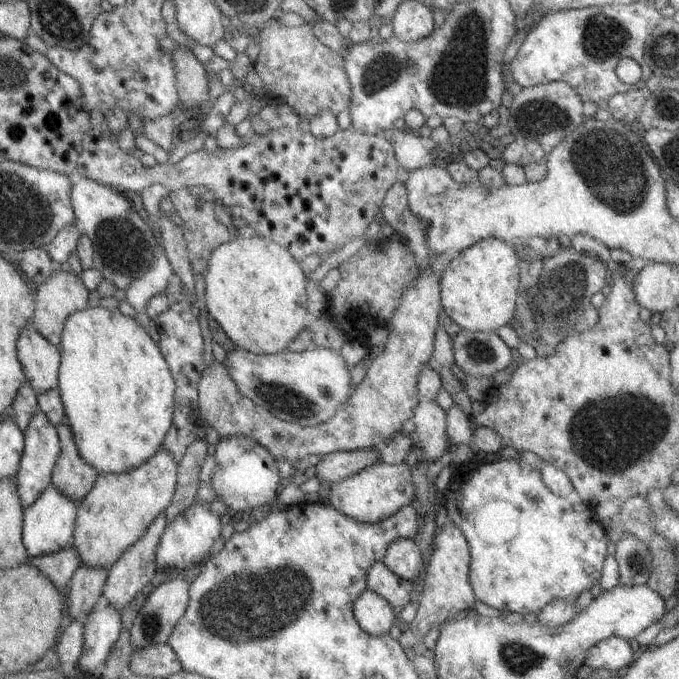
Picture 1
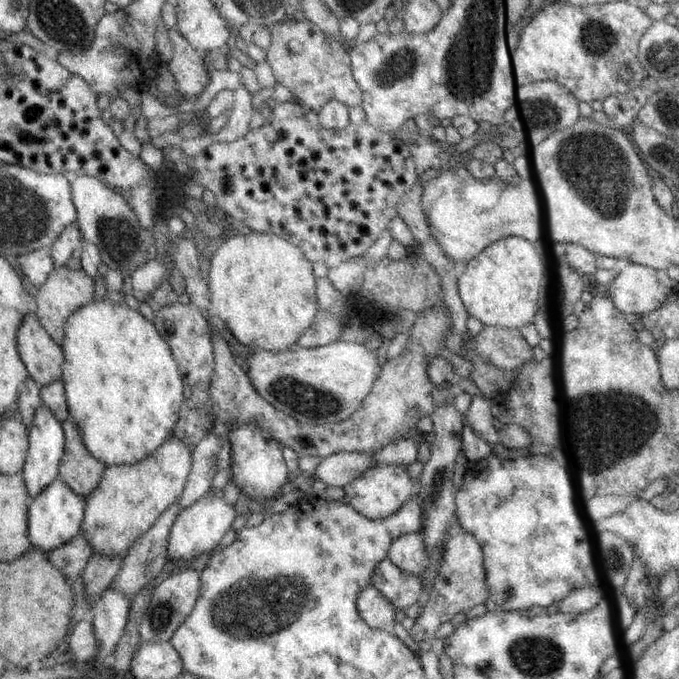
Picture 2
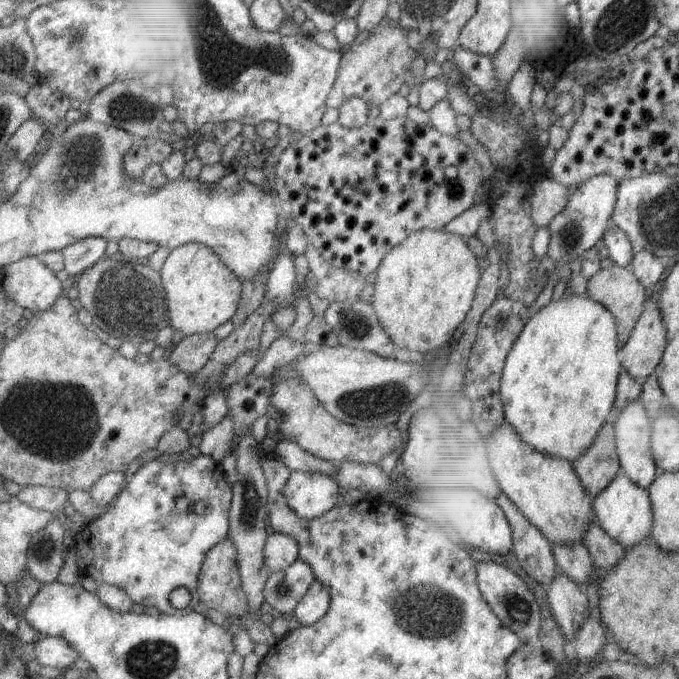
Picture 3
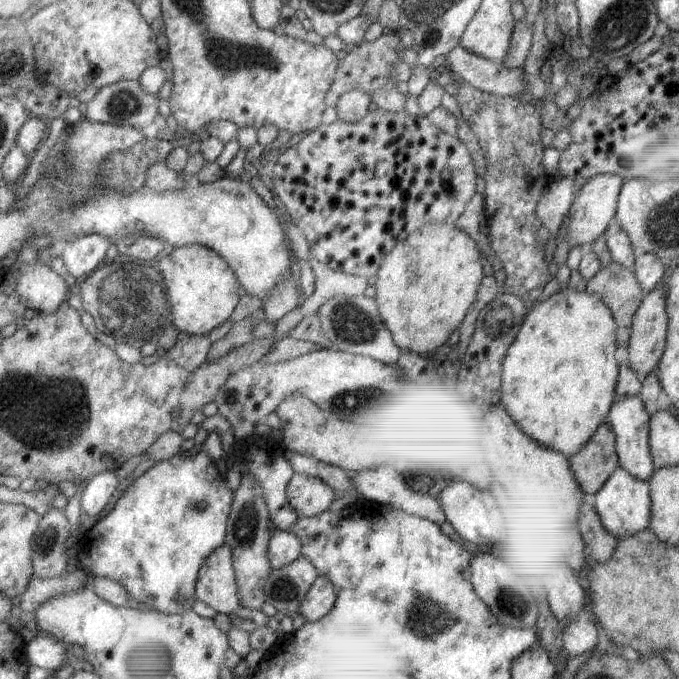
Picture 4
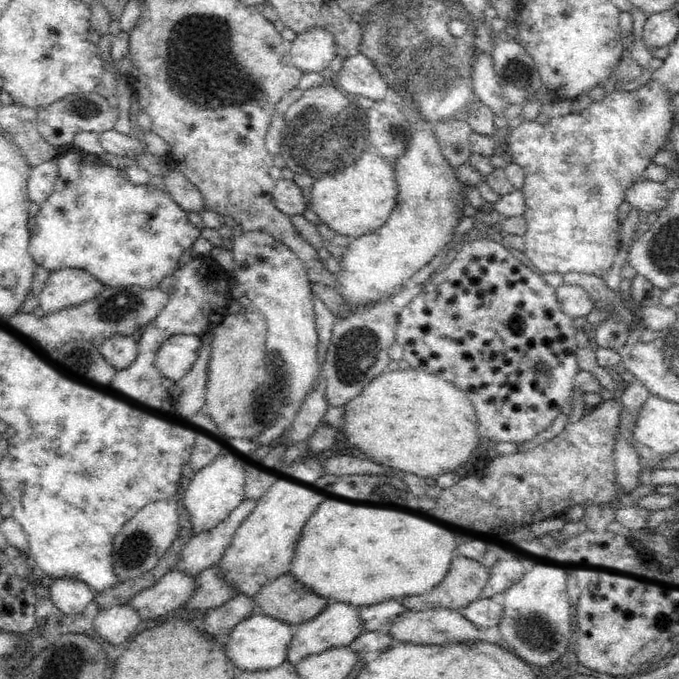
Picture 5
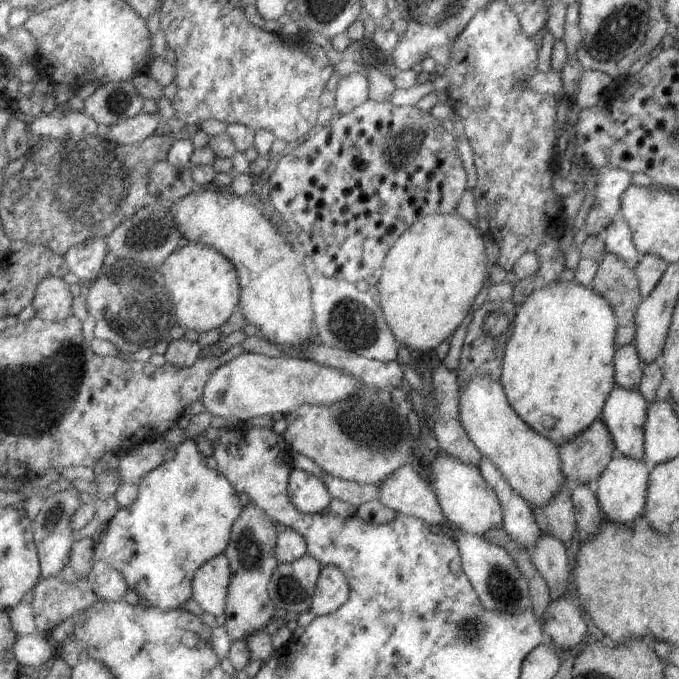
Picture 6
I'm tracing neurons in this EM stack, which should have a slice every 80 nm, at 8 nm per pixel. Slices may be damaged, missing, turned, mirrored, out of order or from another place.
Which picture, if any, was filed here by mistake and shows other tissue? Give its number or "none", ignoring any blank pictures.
none

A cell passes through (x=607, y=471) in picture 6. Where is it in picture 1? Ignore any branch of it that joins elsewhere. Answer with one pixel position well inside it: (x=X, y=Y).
(x=49, y=522)

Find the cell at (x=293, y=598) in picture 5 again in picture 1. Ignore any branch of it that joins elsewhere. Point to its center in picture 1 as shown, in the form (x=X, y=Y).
(x=73, y=477)

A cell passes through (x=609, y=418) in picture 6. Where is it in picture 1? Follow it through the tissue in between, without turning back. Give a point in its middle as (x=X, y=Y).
(x=41, y=449)

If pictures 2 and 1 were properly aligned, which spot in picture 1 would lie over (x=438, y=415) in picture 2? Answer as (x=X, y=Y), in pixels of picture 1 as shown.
(x=424, y=418)

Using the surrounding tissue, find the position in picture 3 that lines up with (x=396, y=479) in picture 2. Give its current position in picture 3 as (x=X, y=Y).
(x=292, y=481)

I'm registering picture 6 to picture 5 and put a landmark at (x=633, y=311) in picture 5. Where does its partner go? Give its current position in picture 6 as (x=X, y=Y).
(x=375, y=43)

